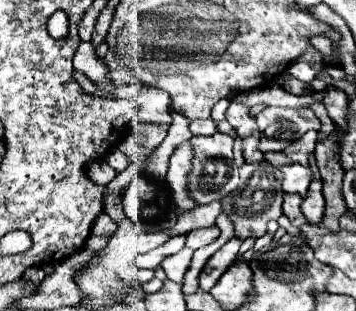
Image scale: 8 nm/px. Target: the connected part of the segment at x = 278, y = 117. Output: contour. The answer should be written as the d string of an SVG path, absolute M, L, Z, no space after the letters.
M269 106L263 108L255 120L261 134L261 142L259 142L261 152L287 148L293 140L301 138L307 130L321 130L319 118L309 108L295 110L295 108Z

